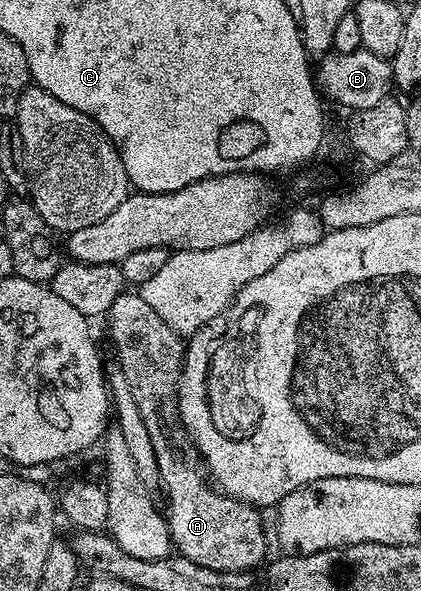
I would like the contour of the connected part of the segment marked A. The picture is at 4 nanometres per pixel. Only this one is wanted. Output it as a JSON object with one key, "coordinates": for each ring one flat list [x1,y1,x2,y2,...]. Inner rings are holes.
{"coordinates":[[126,290,122,292,119,298,115,298,115,302,107,313,107,321,108,320,109,336,113,339,114,350,117,351,115,363,121,367,123,374,127,374,127,386,131,386,131,394,135,398,135,406,139,406,139,414,143,414,143,423,147,425,147,435,151,437,151,447,155,449,155,462,159,462,159,488,160,491,165,491,165,500,169,503,169,512,167,508,167,519,169,521,169,539,172,547,176,549,180,555,186,556,188,560,195,562,199,566,203,566,207,570,219,570,220,572,247,572,256,569,258,565,266,559,266,557,264,558,265,524,261,521,262,513,254,508,248,500,236,500,235,498,226,496,224,492,218,490,216,487,211,486,206,473,203,471,201,453,198,452,189,433,186,432,184,423,179,419,177,410,177,386,181,383,181,373,185,362,186,341,178,336,175,330,171,330,171,326,167,326,167,322,163,322,163,318,159,318,159,314,155,314,155,310,151,310,151,306,147,306,147,302,143,302,141,295,133,290]]}

